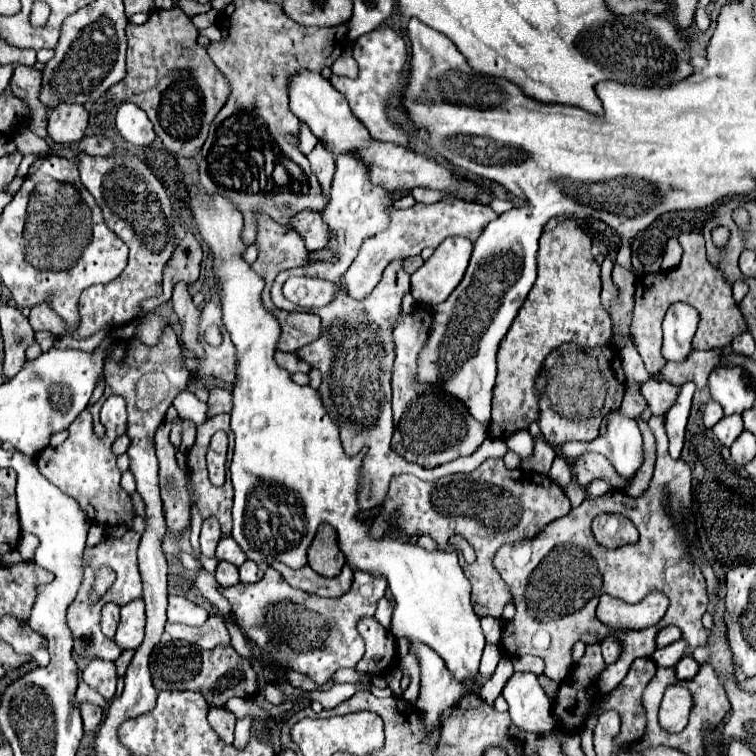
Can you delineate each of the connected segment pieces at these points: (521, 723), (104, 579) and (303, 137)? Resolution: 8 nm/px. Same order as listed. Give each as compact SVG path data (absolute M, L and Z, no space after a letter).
M515 673L507 681L503 697L509 703L509 715L515 727L531 733L549 733L555 729L551 701L545 697L535 673Z
M101 567L95 571L95 581L93 581L93 587L91 587L91 595L89 595L89 601L99 601L101 595L113 585L115 581L115 573L111 567Z
M301 125L301 135L299 135L301 151L307 155L307 153L313 151L313 145L317 145L317 137L313 137L313 133L309 133L307 125Z

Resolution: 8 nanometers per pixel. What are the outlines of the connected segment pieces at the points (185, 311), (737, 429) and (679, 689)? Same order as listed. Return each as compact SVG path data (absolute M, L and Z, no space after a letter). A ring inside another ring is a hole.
M179 281L173 287L173 309L183 325L183 343L189 349L191 355L199 355L201 357L201 343L197 341L197 321L199 321L199 309L195 309L191 295L187 291L187 283Z
M729 415L729 417L723 417L723 419L713 427L715 437L717 437L725 447L731 447L731 443L741 435L741 431L743 431L741 415Z
M669 685L659 709L661 727L667 731L683 731L689 721L691 709L693 709L693 697L689 689L685 689L683 685Z

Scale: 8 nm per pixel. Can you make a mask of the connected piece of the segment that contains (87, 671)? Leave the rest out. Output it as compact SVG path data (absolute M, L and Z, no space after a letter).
M93 659L83 669L83 681L99 691L105 699L113 699L115 687L117 687L117 675L115 675L115 663L113 661L101 661Z

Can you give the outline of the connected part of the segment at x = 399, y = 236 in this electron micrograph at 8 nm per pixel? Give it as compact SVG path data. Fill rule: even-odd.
M443 197L441 201L437 201L433 205L415 203L409 209L393 207L389 211L389 217L391 217L389 227L363 241L359 257L355 257L349 271L345 273L345 285L349 289L349 295L353 295L353 297L367 297L369 291L373 291L375 285L379 283L383 269L393 259L399 259L399 257L407 259L407 257L419 255L425 247L435 249L443 239L447 239L451 235L461 235L461 237L467 237L469 241L475 241L481 235L481 231L485 229L485 225L491 223L493 219L497 219L499 215L489 205L477 205L477 203L467 203L467 201L453 199L453 197Z

